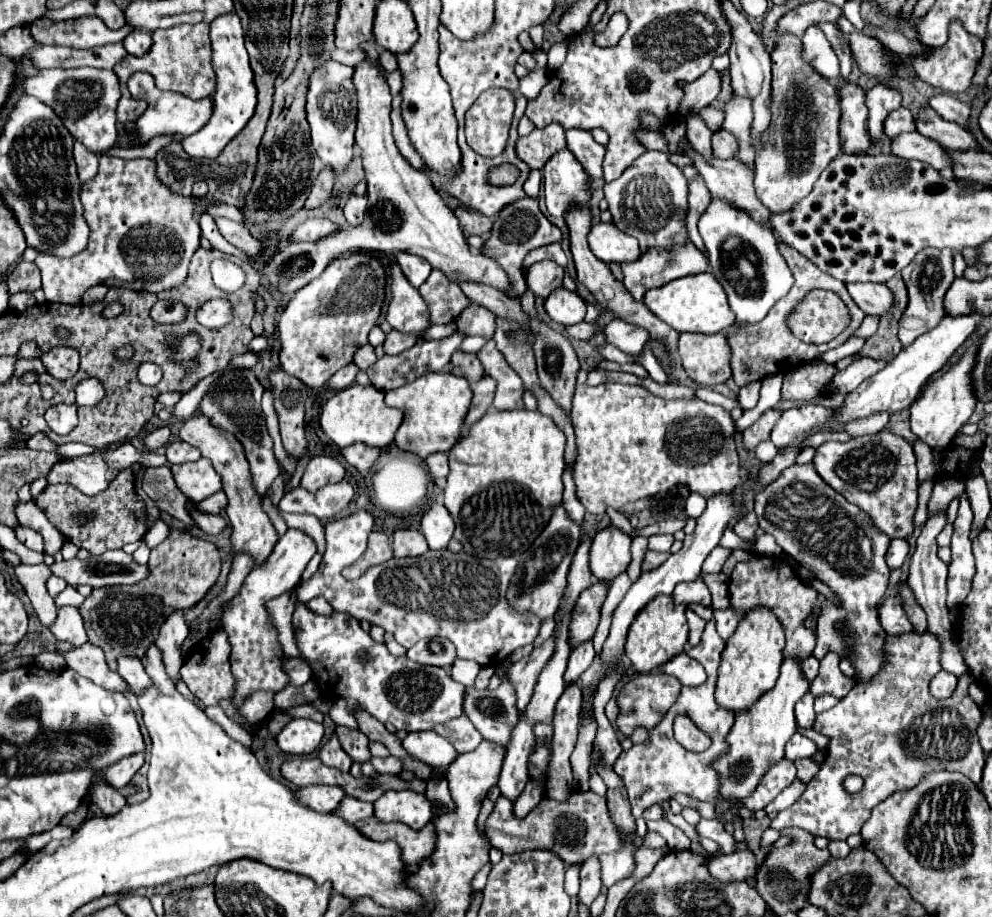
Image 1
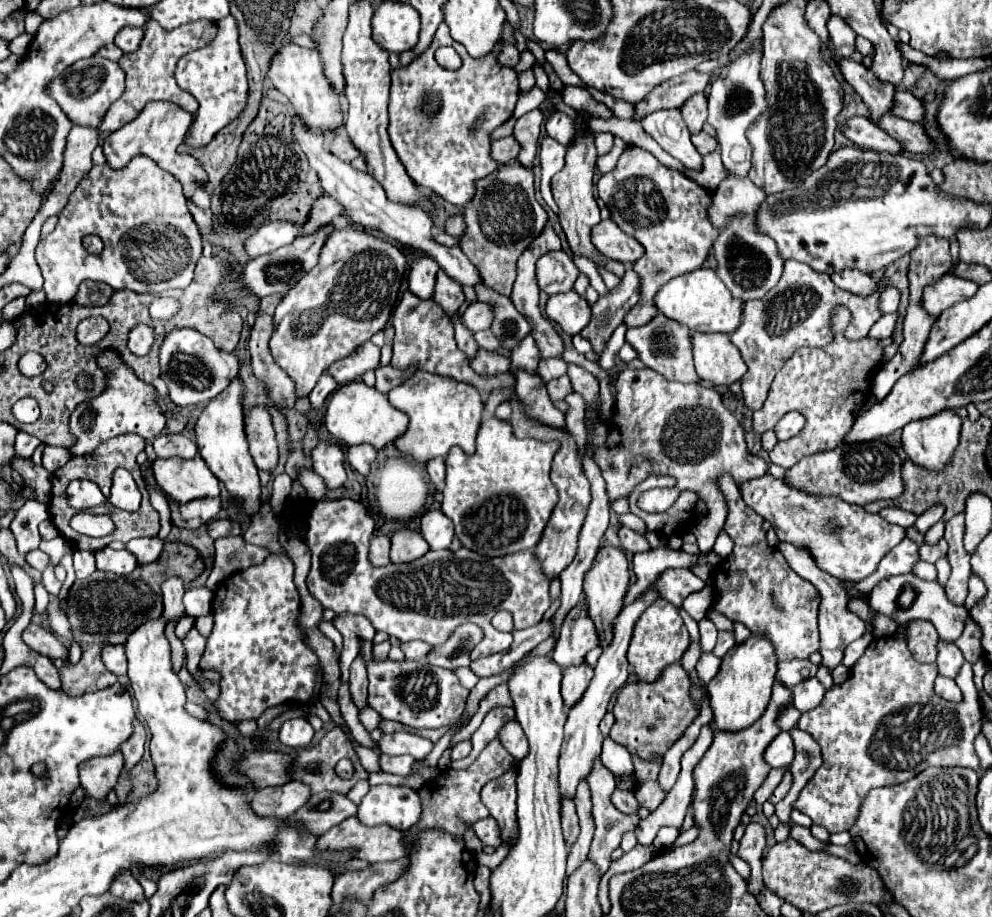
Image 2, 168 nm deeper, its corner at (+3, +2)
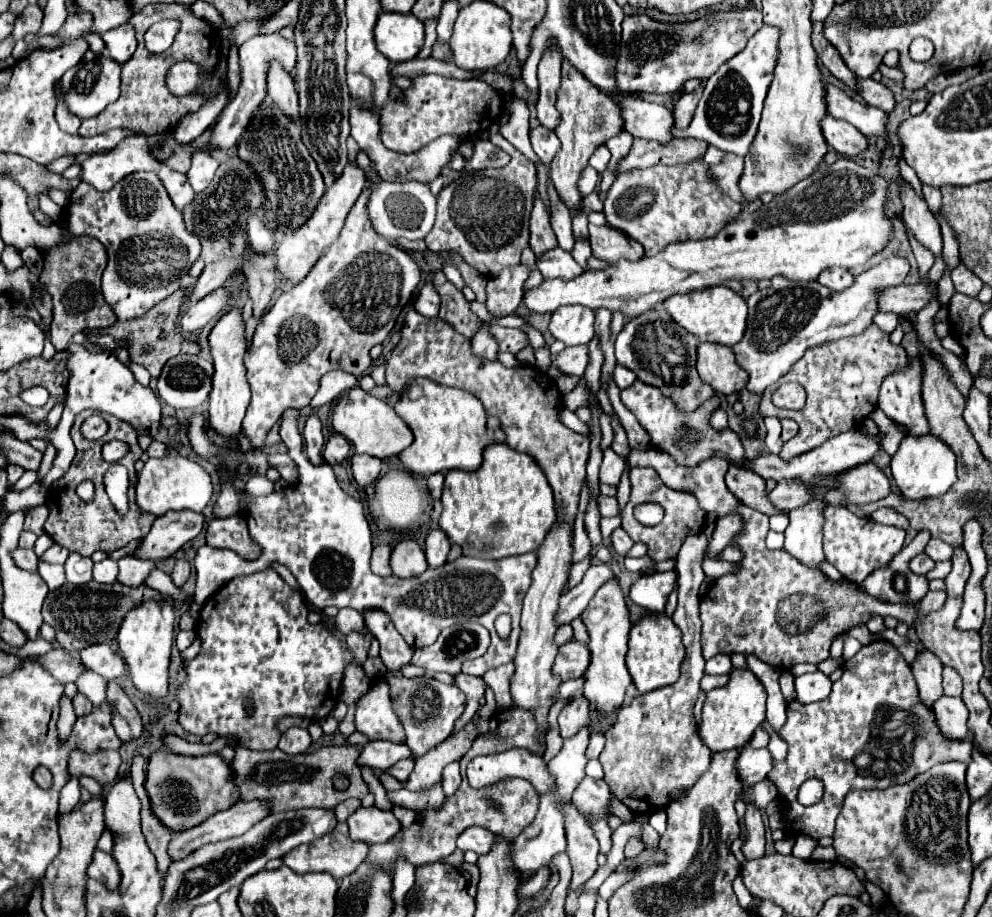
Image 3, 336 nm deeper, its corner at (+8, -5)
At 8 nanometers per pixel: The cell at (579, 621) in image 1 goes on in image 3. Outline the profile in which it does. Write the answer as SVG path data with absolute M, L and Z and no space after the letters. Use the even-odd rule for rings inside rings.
M571 640L559 648L559 654L553 662L553 674L559 676L561 682L567 682L579 678L587 670L587 666L589 666L589 650L581 642Z

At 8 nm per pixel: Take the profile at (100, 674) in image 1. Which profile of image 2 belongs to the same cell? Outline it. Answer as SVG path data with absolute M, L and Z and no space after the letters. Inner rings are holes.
M30 623L24 629L22 639L24 639L24 643L28 647L32 647L34 651L38 651L38 653L42 653L42 655L46 655L50 659L60 657L60 659L66 661L66 657L70 655L68 649L58 641L58 637L54 633L50 633L50 631L46 631L46 627L42 627L42 625Z

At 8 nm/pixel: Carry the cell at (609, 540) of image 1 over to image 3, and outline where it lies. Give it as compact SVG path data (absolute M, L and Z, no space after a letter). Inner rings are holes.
M609 582L593 596L589 602L589 608L583 612L583 622L589 630L589 650L591 650L591 664L587 670L587 680L583 686L583 696L595 706L595 710L601 716L613 714L621 708L625 700L627 688L633 684L627 666L625 666L625 654L627 654L627 640L631 630L629 610L625 606L623 590L617 582Z

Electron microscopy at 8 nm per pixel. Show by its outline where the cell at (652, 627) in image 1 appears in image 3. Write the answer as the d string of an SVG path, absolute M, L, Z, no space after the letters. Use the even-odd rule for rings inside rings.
M649 614L631 628L627 668L639 694L647 694L661 686L669 686L679 680L679 668L685 658L685 646L681 642L681 630L665 614Z

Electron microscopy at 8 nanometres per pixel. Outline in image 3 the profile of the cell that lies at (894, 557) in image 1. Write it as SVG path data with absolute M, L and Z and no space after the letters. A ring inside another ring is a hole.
M917 554L917 556L909 562L909 566L911 566L911 570L913 570L915 574L927 574L929 570L935 568L935 560L931 560L927 554Z

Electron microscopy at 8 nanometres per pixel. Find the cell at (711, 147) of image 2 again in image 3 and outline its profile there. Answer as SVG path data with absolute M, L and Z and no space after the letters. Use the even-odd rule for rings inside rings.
M685 138L671 140L669 144L653 144L653 140L633 140L629 154L619 162L615 174L629 172L633 168L649 168L655 164L683 164L705 154L707 144L703 140Z

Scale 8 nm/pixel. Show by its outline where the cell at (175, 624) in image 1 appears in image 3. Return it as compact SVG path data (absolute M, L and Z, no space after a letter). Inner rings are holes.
M185 558L177 560L177 562L175 562L175 568L173 568L173 574L171 574L171 578L173 578L175 586L185 584L185 582L187 582L187 578L189 578L189 574L191 574L191 564L189 564Z

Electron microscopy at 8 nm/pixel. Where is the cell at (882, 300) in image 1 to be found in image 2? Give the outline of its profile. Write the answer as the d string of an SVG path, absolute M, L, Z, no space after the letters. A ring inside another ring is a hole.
M844 269L844 271L838 271L838 273L832 273L832 281L844 289L844 291L850 291L858 297L866 297L870 293L874 293L874 279L858 269Z

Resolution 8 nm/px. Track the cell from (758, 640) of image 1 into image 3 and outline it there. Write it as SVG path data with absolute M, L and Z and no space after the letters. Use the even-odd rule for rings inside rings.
M733 670L727 686L707 692L701 714L699 736L711 752L743 748L749 744L755 728L765 720L765 688L751 670Z

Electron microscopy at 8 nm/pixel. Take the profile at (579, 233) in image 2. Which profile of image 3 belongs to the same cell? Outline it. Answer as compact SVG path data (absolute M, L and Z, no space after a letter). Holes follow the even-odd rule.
M563 60L563 66L561 66L561 86L557 92L555 106L561 116L555 128L555 134L561 140L561 148L553 158L553 162L549 164L551 182L561 194L561 198L565 200L565 204L571 210L575 210L581 204L579 190L577 190L577 180L581 170L589 166L589 158L593 156L597 146L605 144L611 136L623 130L623 118L621 118L619 106L607 94L601 94L601 90L593 88L593 84L589 84L589 80L585 80L585 76L581 76L581 72L577 72L577 68L569 64L569 60Z

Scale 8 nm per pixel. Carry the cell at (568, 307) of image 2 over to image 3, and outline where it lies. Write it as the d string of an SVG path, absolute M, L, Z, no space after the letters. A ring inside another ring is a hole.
M563 306L551 314L549 332L567 346L589 344L595 338L595 312L581 306Z

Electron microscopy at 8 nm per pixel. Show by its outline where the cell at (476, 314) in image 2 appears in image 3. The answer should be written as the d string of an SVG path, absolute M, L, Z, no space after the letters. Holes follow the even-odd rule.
M519 264L513 268L501 270L497 276L487 280L487 308L495 316L513 314L515 308L521 304L523 286L529 278L529 268Z

